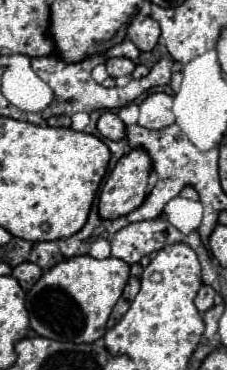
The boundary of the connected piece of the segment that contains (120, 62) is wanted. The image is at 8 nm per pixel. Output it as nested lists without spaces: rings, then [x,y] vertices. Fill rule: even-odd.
[[[120,57],[120,59],[108,59],[106,67],[108,67],[108,75],[116,79],[116,77],[122,77],[122,75],[132,75],[136,65],[134,65],[134,61]]]

